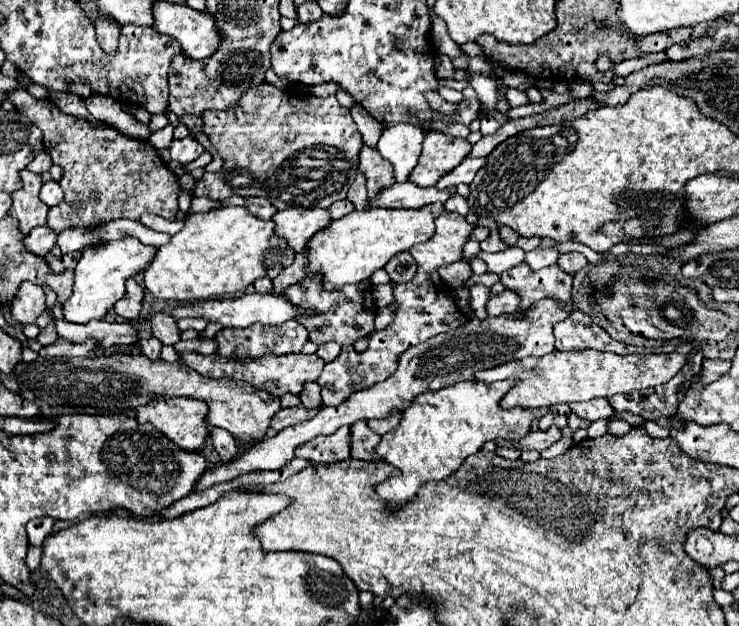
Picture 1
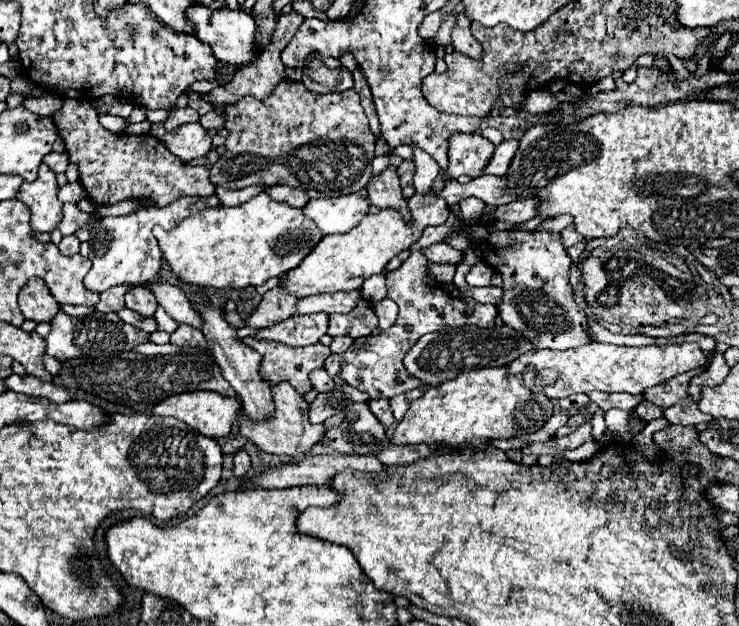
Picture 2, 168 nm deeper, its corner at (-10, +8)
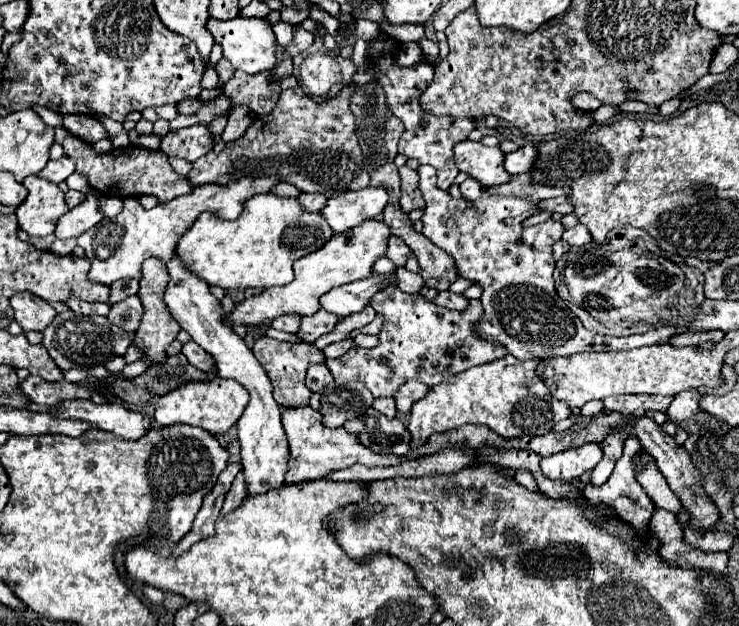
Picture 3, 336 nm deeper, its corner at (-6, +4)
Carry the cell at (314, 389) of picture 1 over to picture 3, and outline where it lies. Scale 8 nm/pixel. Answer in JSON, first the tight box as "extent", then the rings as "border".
{"extent":[306,363,334,393],"border":[[[316,363],[308,367],[308,375],[306,375],[306,387],[312,393],[322,393],[328,385],[332,385],[334,379],[326,367],[326,363]]]}

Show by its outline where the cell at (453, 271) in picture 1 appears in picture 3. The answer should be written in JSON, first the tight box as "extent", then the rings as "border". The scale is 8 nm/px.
{"extent":[386,235,410,267],"border":[[[390,235],[388,237],[388,249],[386,249],[386,257],[396,265],[396,267],[404,267],[406,265],[406,261],[408,261],[408,257],[410,257],[410,249],[408,249],[408,245],[400,239],[400,237],[396,237],[396,235]]]}

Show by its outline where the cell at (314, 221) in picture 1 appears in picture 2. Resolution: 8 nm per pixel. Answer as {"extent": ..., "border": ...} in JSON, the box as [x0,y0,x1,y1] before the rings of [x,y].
{"extent":[302,193,368,235],"border":[[[358,193],[330,199],[310,199],[308,205],[302,207],[302,213],[312,219],[324,235],[348,233],[368,213],[368,199]]]}

